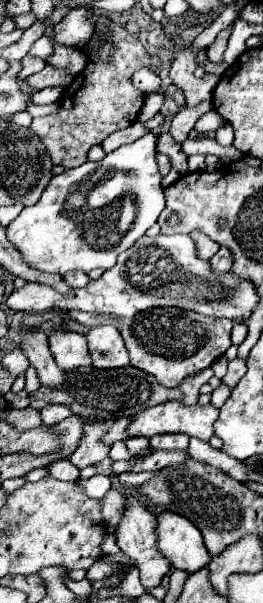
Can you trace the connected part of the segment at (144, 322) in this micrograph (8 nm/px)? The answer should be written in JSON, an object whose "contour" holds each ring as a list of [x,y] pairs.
{"contour":[[[152,307],[142,313],[136,313],[132,319],[116,319],[106,315],[92,315],[82,311],[66,311],[70,319],[80,325],[116,325],[120,335],[126,341],[126,349],[130,353],[130,365],[144,369],[154,375],[164,387],[178,387],[186,377],[210,367],[216,359],[220,359],[230,343],[232,321],[206,317],[196,311],[178,309],[178,307]]]}

